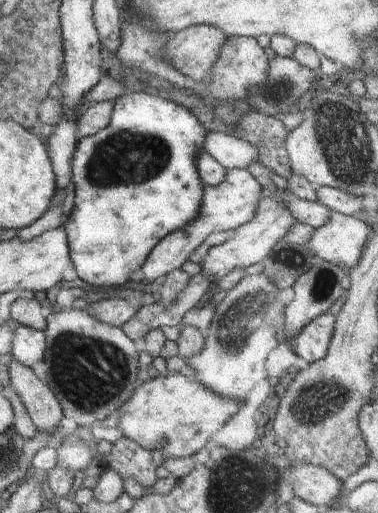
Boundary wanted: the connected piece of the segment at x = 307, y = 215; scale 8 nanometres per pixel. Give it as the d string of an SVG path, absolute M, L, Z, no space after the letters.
M272 185L272 187L262 186L262 198L272 197L272 195L280 195L284 199L286 209L290 211L290 215L296 219L296 222L310 225L314 227L314 230L324 227L328 223L328 219L330 219L332 209L328 209L322 203L304 200L298 194L292 194L276 185Z

